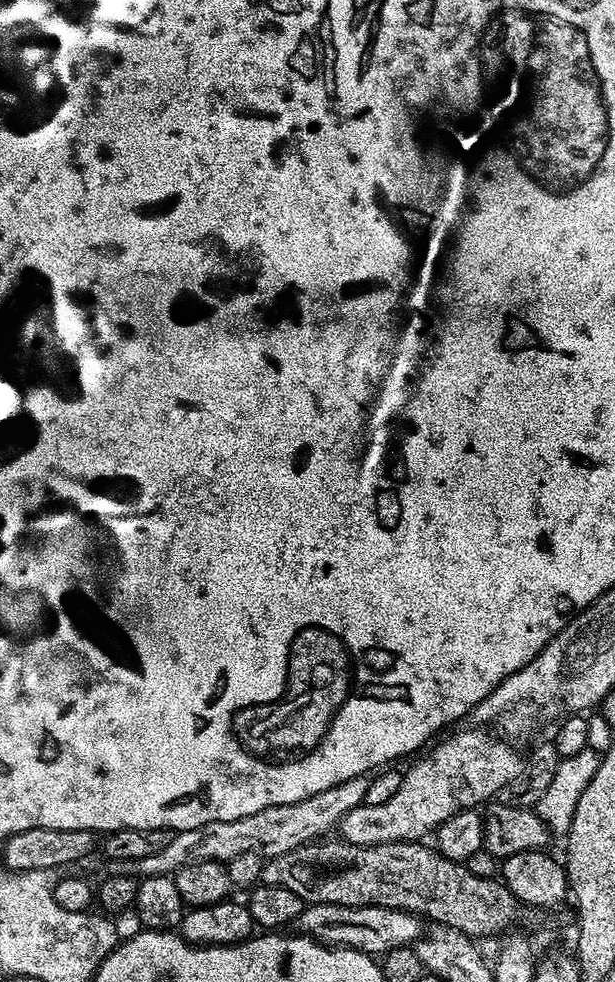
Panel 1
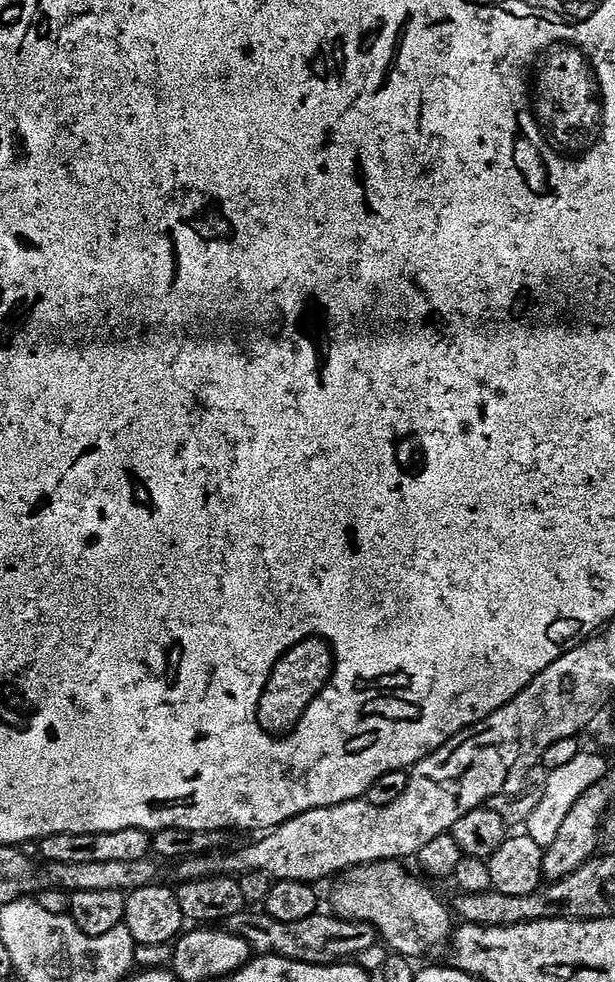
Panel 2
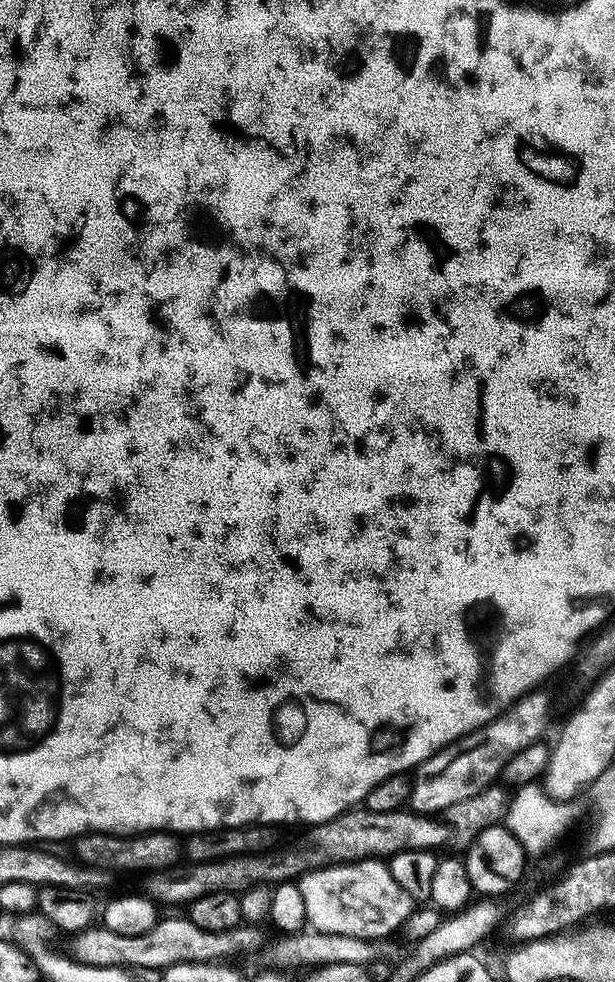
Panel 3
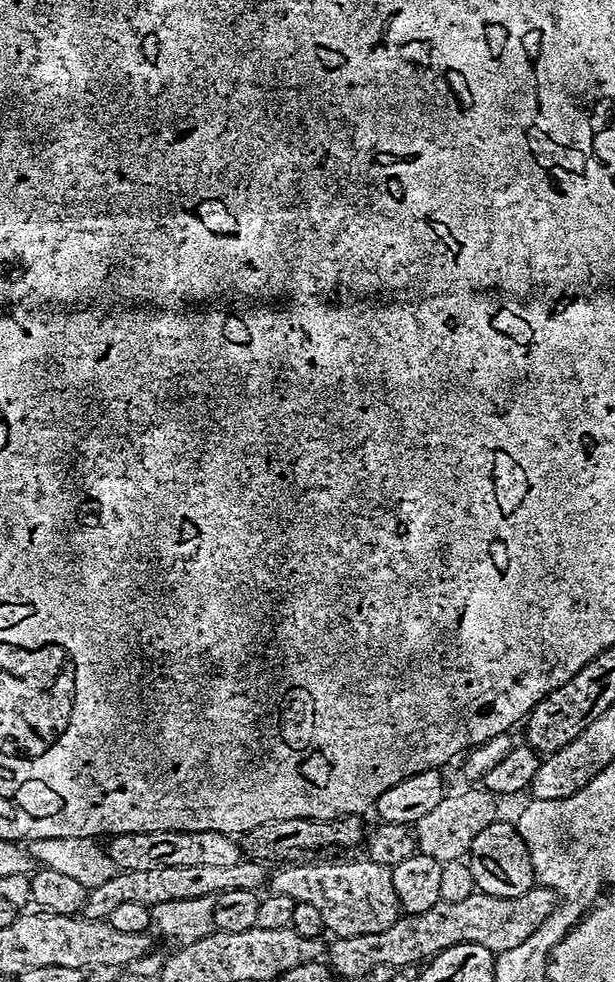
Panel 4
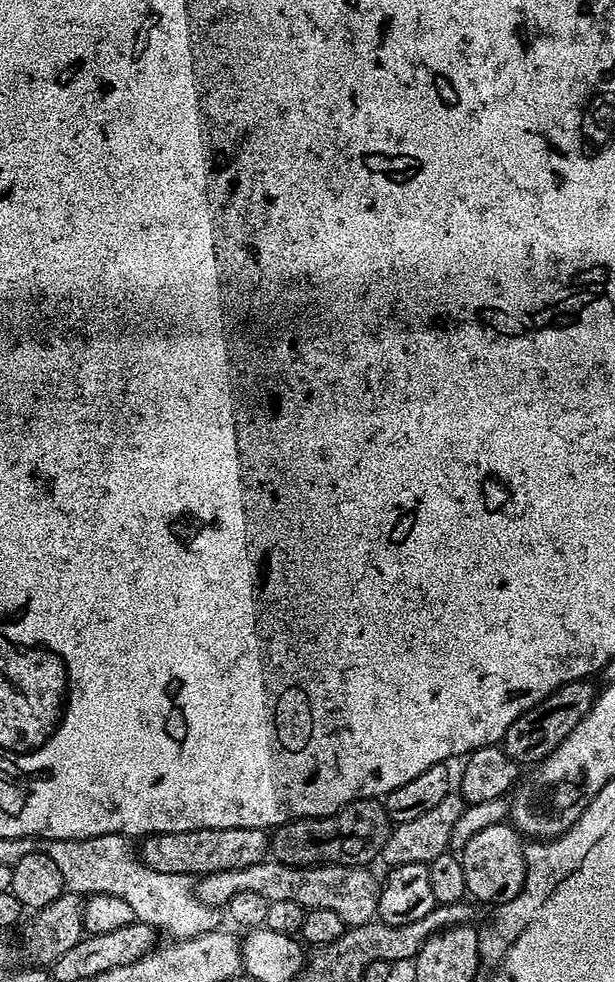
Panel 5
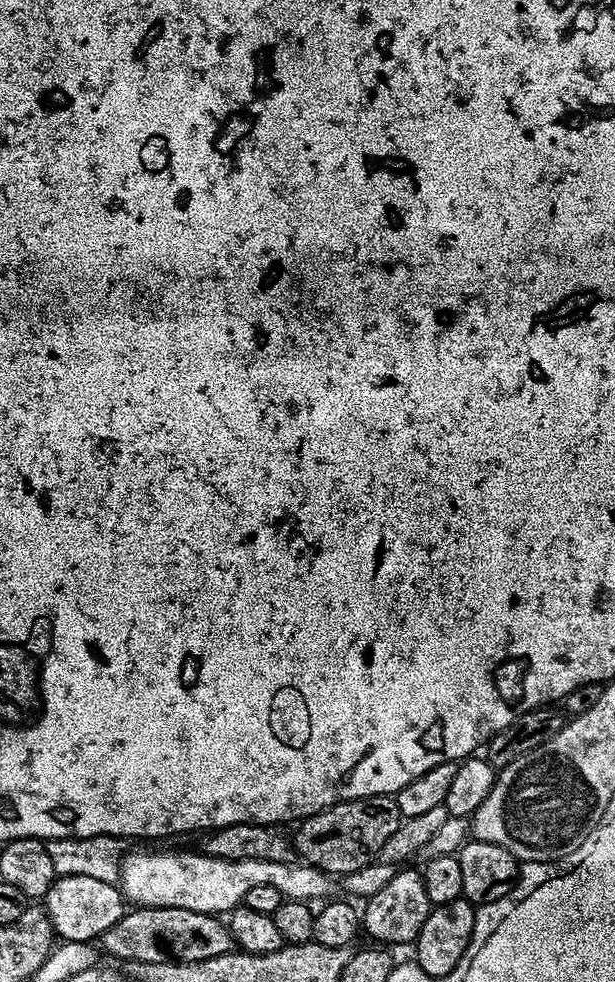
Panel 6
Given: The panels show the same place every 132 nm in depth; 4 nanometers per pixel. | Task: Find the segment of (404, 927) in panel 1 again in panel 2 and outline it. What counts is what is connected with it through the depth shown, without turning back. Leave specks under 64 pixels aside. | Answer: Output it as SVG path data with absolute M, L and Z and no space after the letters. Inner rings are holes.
M245 910L231 916L226 921L226 927L228 931L238 934L238 938L244 938L253 953L281 956L311 964L344 962L356 958L359 952L364 952L372 943L377 943L373 924L361 920L343 920L335 914L327 915L323 916L323 911L317 910L312 916L298 918L298 922L278 922L278 918L270 918L270 914L263 910Z

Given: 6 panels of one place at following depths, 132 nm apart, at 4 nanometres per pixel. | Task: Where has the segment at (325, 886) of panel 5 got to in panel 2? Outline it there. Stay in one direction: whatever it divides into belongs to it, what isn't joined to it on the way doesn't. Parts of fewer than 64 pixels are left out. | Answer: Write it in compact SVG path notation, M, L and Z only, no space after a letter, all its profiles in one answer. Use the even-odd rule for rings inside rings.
M378 860L374 864L361 864L355 868L347 869L340 878L344 880L337 879L335 881L337 884L332 888L331 911L343 920L361 920L367 924L373 924L377 937L381 941L385 940L392 947L389 949L395 955L417 958L416 956L430 951L431 948L438 947L440 943L443 945L449 939L454 928L454 920L450 915L449 905L445 901L443 904L423 884L425 881L419 875L416 875L417 877L411 876L402 865L400 860Z

